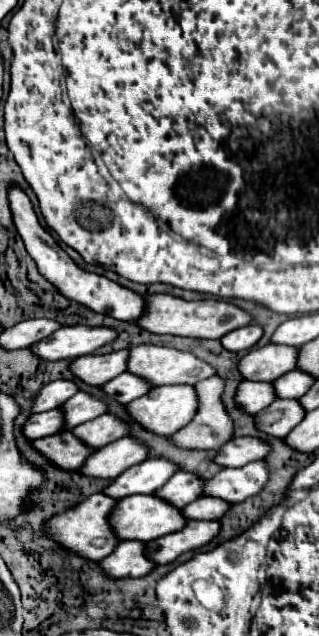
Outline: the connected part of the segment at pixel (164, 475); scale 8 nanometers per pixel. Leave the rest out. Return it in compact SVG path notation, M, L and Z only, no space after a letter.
M146 459L116 477L102 493L114 497L116 501L128 495L152 495L176 471L178 467L166 459Z

